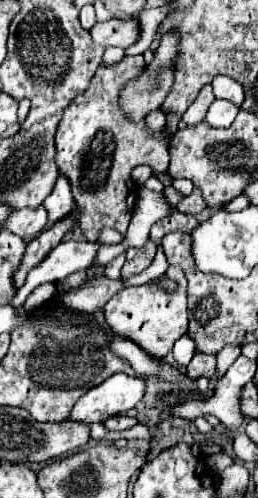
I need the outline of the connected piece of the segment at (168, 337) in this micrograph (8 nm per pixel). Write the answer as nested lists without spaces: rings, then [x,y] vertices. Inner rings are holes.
[[[168,267],[168,277],[178,283],[178,289],[174,293],[166,293],[162,289],[156,289],[154,285],[142,285],[132,289],[122,289],[116,293],[106,305],[106,323],[116,335],[122,335],[122,339],[130,339],[132,343],[138,343],[148,355],[154,355],[156,359],[164,359],[178,337],[182,337],[188,331],[188,315],[186,315],[186,277],[180,267]]]

